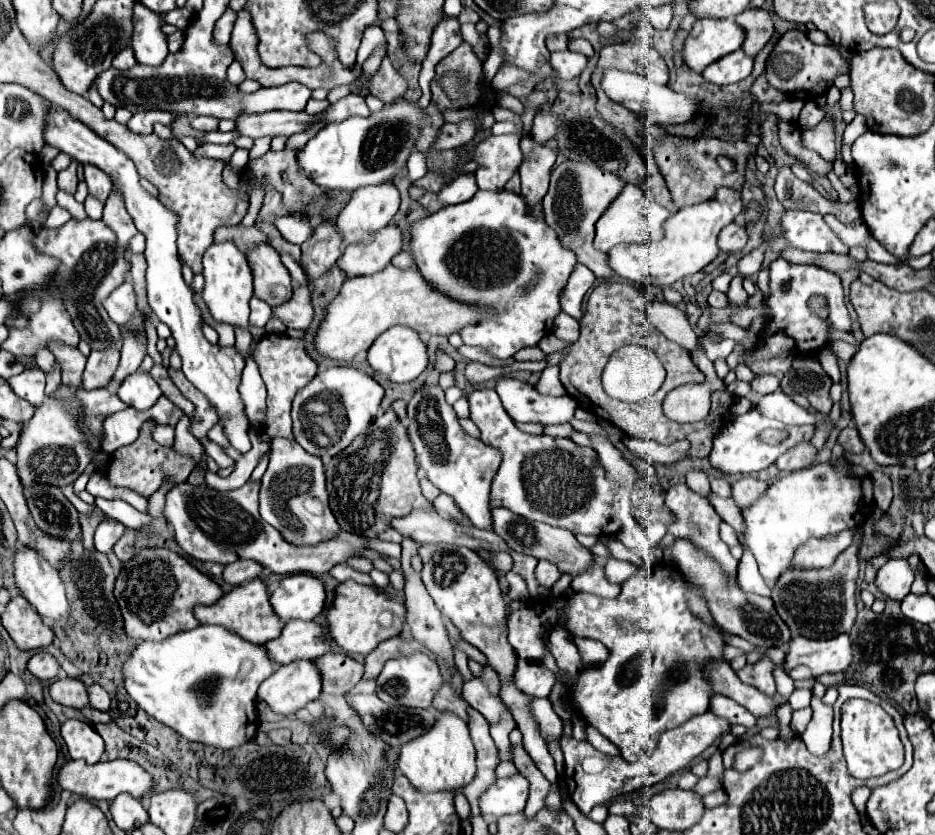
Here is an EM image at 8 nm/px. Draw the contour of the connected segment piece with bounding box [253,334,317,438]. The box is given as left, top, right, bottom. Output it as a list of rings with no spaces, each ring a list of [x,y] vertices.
[[[265,334],[255,352],[253,358],[259,366],[259,372],[263,376],[263,382],[267,386],[267,422],[263,426],[263,432],[267,432],[271,438],[281,436],[281,438],[291,438],[291,402],[297,394],[299,388],[307,386],[315,374],[317,374],[317,364],[305,354],[303,340],[289,338],[285,334]]]

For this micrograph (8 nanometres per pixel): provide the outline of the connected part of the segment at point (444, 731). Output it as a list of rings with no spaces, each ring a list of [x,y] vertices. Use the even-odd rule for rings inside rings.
[[[437,712],[437,722],[433,728],[409,744],[403,744],[399,770],[411,784],[415,784],[419,792],[457,792],[467,786],[475,776],[475,748],[467,724],[451,712]]]

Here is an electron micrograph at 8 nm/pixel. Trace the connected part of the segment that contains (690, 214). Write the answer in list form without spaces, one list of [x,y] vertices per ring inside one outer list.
[[[719,188],[717,196],[711,202],[687,206],[669,216],[667,222],[663,224],[665,234],[659,242],[649,240],[645,244],[629,244],[629,246],[619,244],[611,248],[611,252],[607,254],[607,264],[617,276],[629,282],[643,286],[671,286],[673,282],[703,270],[709,262],[717,258],[719,254],[717,236],[721,228],[731,224],[733,218],[741,212],[743,212],[741,194],[731,188]]]

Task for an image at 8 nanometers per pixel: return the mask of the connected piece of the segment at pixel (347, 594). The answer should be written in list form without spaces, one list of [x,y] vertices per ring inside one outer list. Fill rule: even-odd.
[[[343,582],[335,588],[333,606],[329,606],[327,610],[329,636],[339,648],[351,654],[369,654],[377,648],[377,644],[397,636],[403,630],[405,612],[407,612],[405,604],[391,602],[383,592],[377,592],[371,586],[363,586],[357,582]]]

